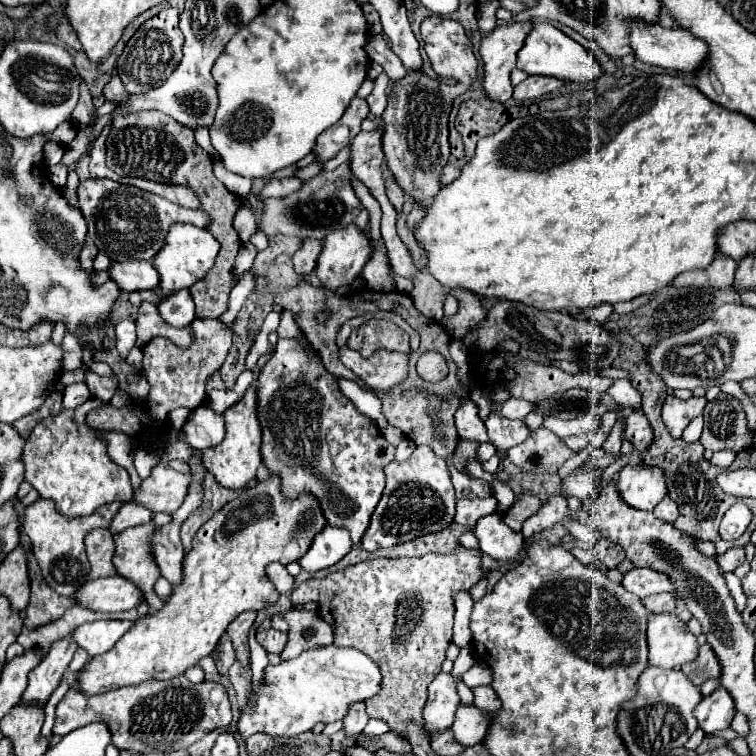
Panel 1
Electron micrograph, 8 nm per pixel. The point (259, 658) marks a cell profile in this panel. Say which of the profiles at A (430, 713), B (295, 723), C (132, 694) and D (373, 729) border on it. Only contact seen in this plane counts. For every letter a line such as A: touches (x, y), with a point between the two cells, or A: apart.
A: apart
B: touches (260, 679)
C: apart
D: apart

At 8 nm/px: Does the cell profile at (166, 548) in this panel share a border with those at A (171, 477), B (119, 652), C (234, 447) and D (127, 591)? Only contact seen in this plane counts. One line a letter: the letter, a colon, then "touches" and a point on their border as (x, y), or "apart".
A: touches (186, 495)
B: touches (181, 571)
C: touches (200, 462)
D: apart

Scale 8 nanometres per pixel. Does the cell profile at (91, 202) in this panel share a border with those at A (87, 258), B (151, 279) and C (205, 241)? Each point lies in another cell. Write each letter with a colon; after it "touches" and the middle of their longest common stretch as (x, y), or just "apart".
A: touches (93, 243)
B: touches (132, 260)
C: touches (168, 231)

